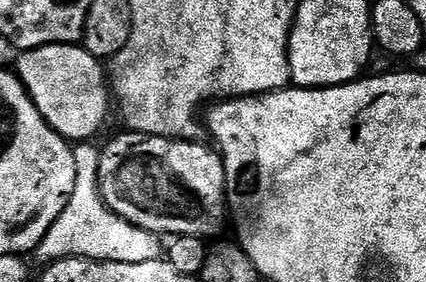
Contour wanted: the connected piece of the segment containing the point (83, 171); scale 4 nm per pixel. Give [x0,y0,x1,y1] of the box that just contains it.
[34,142,164,265]

